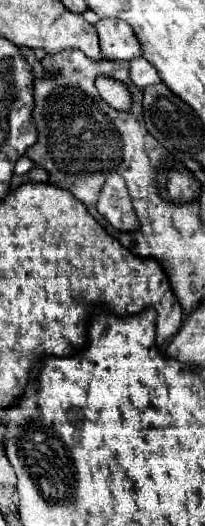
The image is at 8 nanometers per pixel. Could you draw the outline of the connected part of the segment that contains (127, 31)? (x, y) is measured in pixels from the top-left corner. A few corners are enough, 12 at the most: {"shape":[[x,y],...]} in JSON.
{"shape":[[119,18],[95,24],[107,60],[141,56],[133,28]]}

